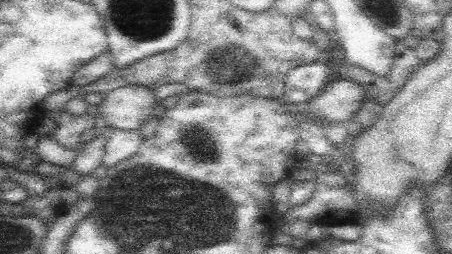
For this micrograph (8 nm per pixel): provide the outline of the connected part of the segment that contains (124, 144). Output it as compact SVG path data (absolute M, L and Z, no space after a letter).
M113 129L108 133L109 139L105 146L102 166L110 169L134 156L139 146L144 142L142 129L120 130Z

